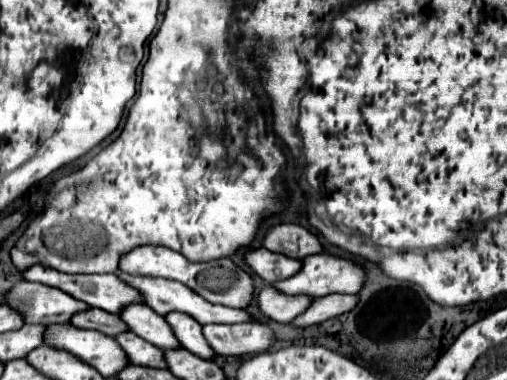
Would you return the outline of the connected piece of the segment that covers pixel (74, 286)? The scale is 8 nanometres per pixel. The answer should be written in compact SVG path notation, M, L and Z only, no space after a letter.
M34 265L32 269L24 271L22 275L24 275L26 281L36 281L36 283L56 287L56 289L72 295L74 299L80 299L80 301L88 303L90 307L98 307L98 309L104 309L104 311L116 313L116 315L122 313L122 309L132 305L132 303L144 303L144 297L140 295L140 291L130 287L126 281L122 281L116 275L66 275L66 273L60 273L60 271L42 267L42 265Z

